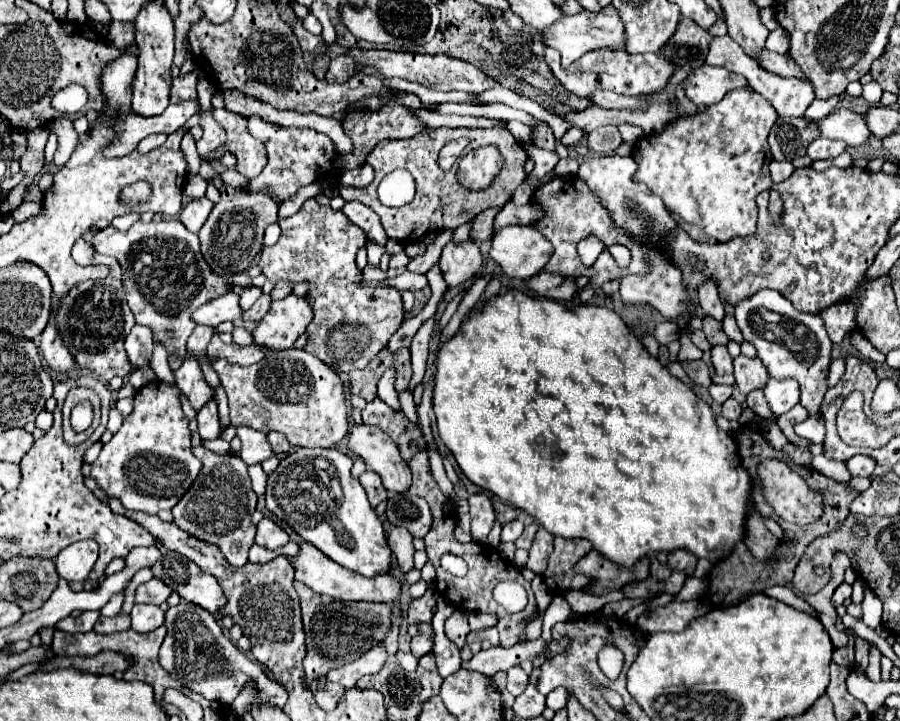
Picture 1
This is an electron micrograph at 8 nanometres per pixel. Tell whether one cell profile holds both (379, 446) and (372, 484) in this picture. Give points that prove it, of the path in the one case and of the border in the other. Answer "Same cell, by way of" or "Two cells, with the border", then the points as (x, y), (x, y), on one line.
Two cells, with the border (368, 470), (374, 471), (375, 473), (379, 474), (379, 477), (382, 479), (383, 482), (383, 487), (385, 487), (389, 495)

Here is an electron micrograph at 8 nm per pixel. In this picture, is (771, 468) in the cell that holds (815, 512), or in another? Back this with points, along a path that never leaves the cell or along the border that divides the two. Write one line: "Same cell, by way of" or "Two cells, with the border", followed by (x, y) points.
Same cell, by way of (785, 482)

